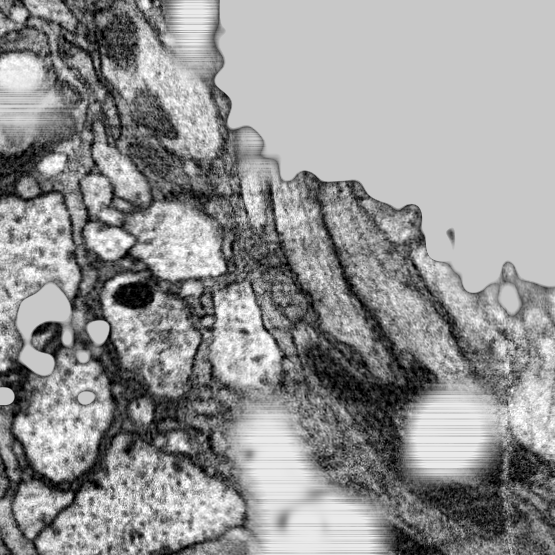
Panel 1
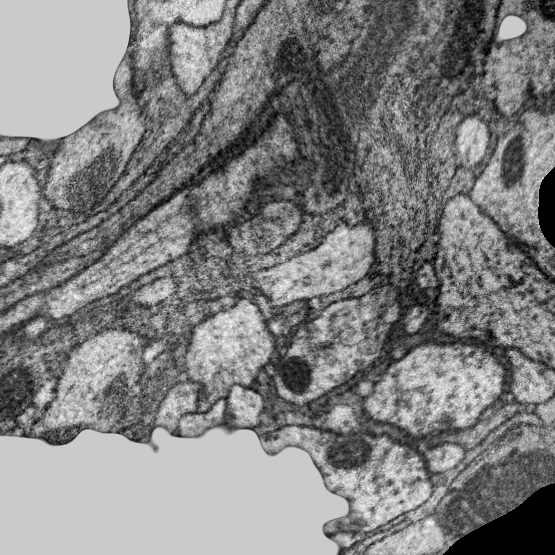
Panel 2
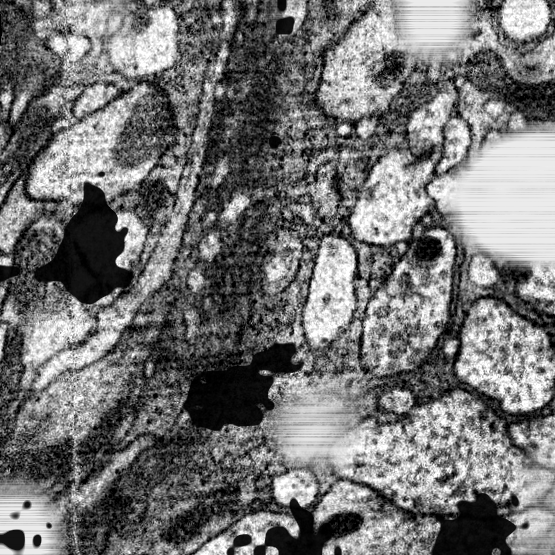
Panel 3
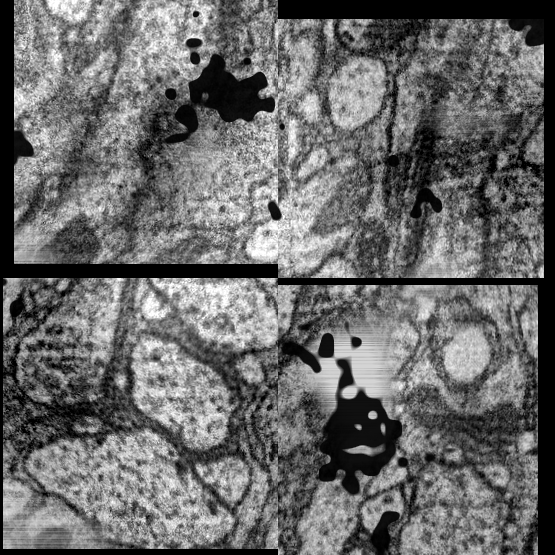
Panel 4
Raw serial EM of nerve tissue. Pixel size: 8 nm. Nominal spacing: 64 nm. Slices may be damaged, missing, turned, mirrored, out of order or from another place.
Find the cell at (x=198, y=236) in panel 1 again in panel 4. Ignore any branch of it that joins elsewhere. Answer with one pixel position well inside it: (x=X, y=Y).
(x=332, y=517)

